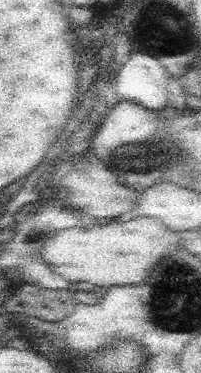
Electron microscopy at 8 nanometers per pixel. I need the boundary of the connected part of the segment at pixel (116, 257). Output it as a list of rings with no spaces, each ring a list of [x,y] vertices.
[[[89,213],[81,216],[83,220],[73,228],[59,230],[42,250],[43,260],[51,265],[54,273],[68,278],[73,286],[89,283],[109,288],[141,284],[156,264],[184,246],[180,233],[171,230],[159,217],[135,215],[127,222],[95,222]]]

